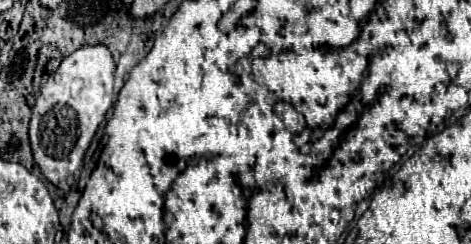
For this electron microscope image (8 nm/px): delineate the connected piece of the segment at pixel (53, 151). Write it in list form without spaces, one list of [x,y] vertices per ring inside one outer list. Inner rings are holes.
[[[84,45],[62,59],[56,73],[40,89],[40,97],[32,107],[30,119],[30,143],[34,161],[42,175],[62,191],[68,191],[74,183],[76,169],[80,171],[84,153],[112,107],[116,63],[106,45]]]

